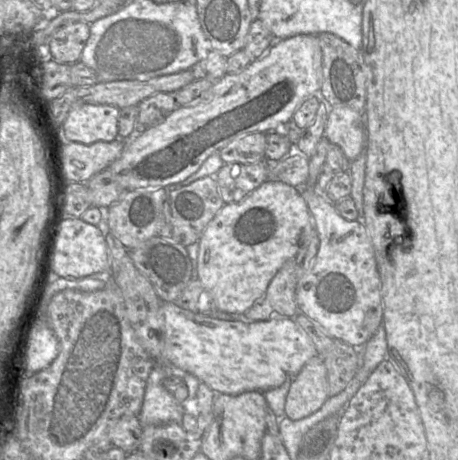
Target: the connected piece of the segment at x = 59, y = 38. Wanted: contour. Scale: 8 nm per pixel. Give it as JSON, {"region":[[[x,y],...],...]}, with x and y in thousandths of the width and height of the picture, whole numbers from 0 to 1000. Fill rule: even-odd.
{"region":[[[164,48],[124,65],[107,85],[109,126],[131,139],[162,139],[197,78],[197,52]]]}

